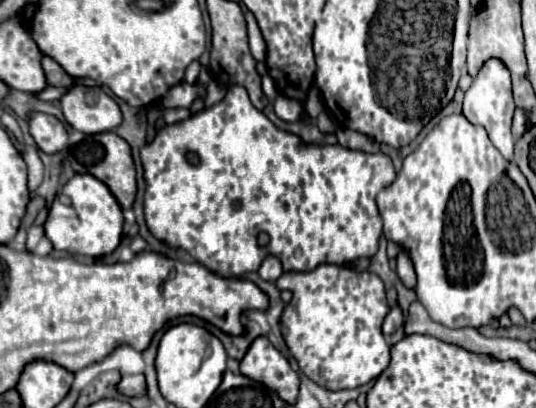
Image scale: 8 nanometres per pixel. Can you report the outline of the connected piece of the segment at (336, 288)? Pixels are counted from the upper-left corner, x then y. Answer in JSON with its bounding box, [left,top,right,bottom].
[275,265,390,391]

